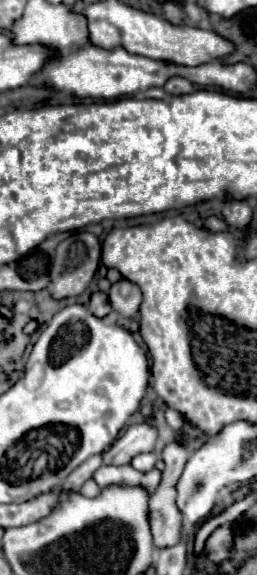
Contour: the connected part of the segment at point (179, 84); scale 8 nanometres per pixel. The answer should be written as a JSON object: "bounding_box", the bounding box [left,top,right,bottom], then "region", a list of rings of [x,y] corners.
{"bounding_box":[164,76,194,96],"region":[[[174,76],[172,80],[168,80],[168,82],[164,84],[164,90],[166,90],[168,94],[180,96],[180,94],[190,94],[190,92],[194,92],[194,86],[192,86],[192,82],[188,82],[188,80],[180,78],[180,76]]]}

